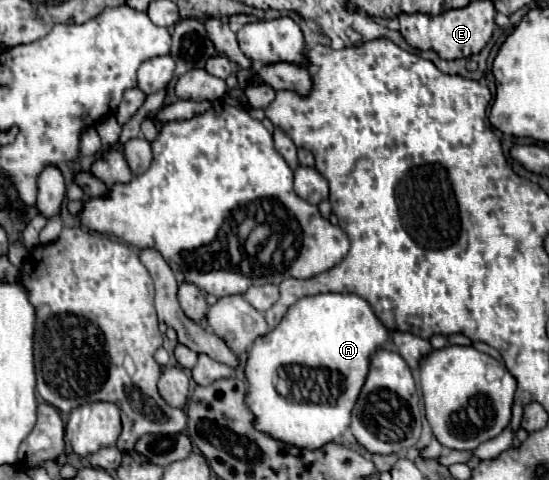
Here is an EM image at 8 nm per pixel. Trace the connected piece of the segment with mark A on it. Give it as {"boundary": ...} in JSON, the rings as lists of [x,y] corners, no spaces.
{"boundary":[[[317,294],[317,296],[307,296],[307,298],[301,298],[297,304],[293,304],[289,308],[289,312],[285,314],[285,318],[281,320],[281,324],[277,328],[273,328],[271,332],[267,332],[265,336],[257,338],[249,350],[249,356],[247,356],[247,362],[245,362],[245,378],[247,378],[247,396],[245,396],[245,406],[249,406],[249,412],[253,414],[253,426],[257,426],[257,430],[261,430],[263,434],[269,434],[271,438],[277,438],[279,442],[289,442],[293,446],[301,446],[301,448],[307,448],[307,450],[317,450],[329,442],[335,442],[337,438],[343,436],[343,432],[349,428],[351,424],[351,410],[359,398],[359,392],[365,384],[365,378],[369,374],[369,362],[371,362],[371,356],[375,354],[375,350],[383,348],[387,342],[391,342],[391,336],[393,332],[387,330],[381,320],[377,318],[375,310],[369,306],[367,300],[363,300],[361,296],[357,294]]]}

